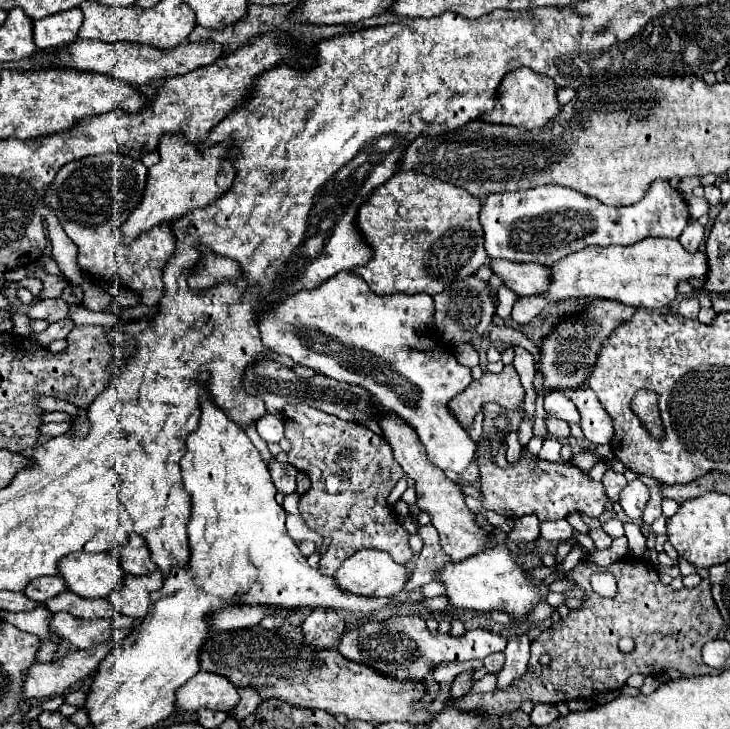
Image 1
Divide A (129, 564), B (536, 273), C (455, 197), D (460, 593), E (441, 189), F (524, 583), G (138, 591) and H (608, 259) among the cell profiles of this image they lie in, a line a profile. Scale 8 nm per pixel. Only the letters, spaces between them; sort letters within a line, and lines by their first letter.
A
B
C E
D F
G
H

